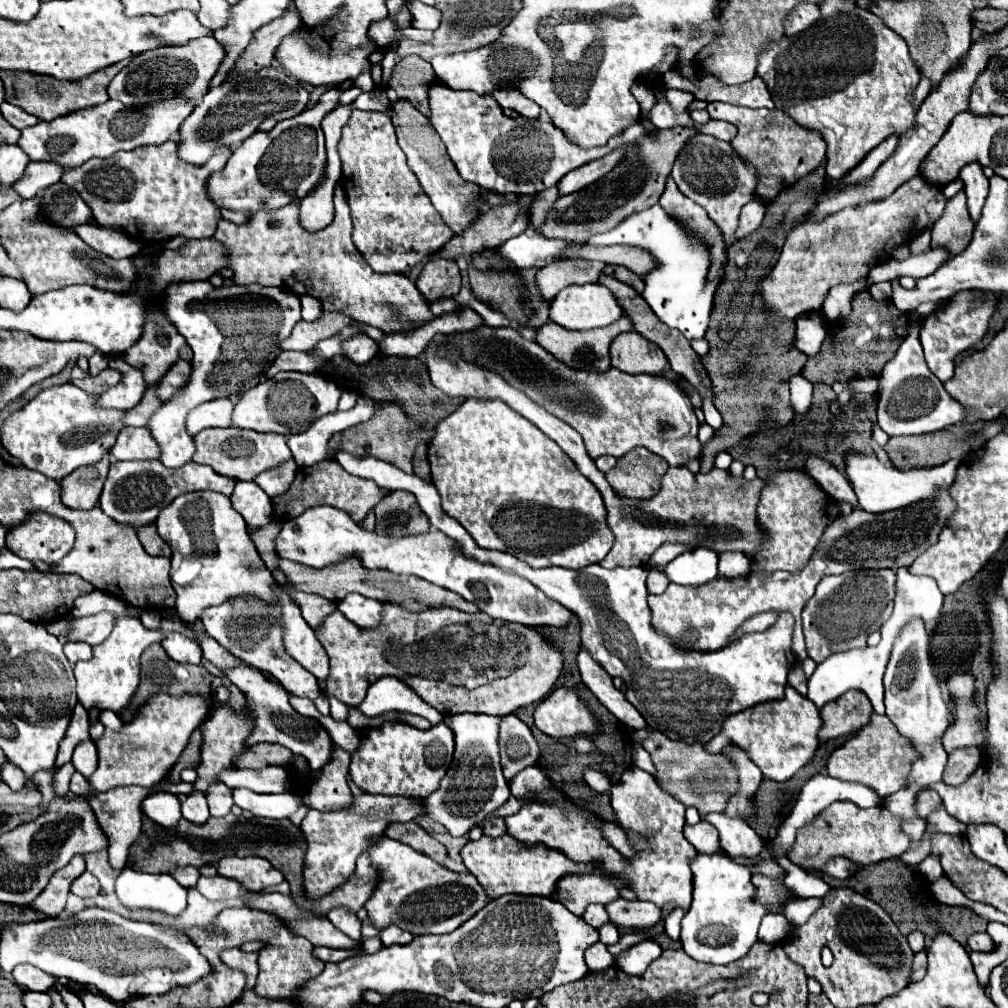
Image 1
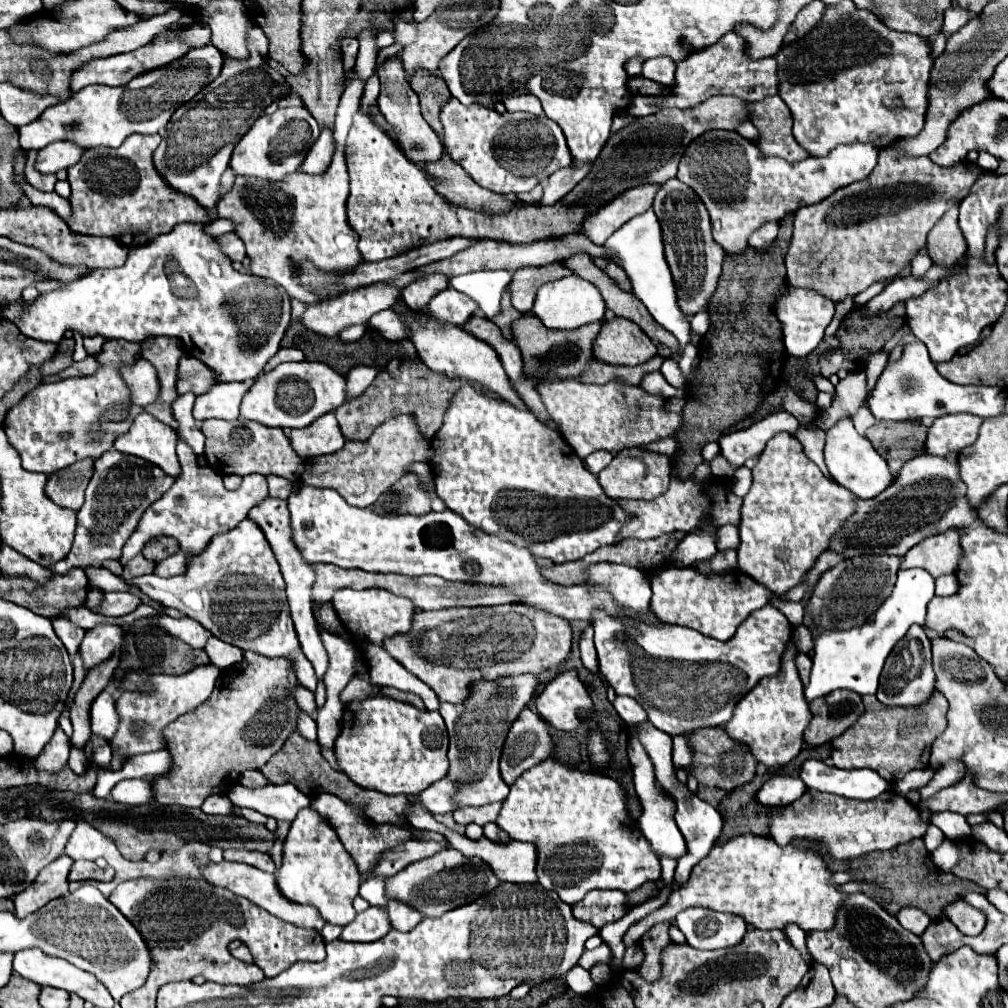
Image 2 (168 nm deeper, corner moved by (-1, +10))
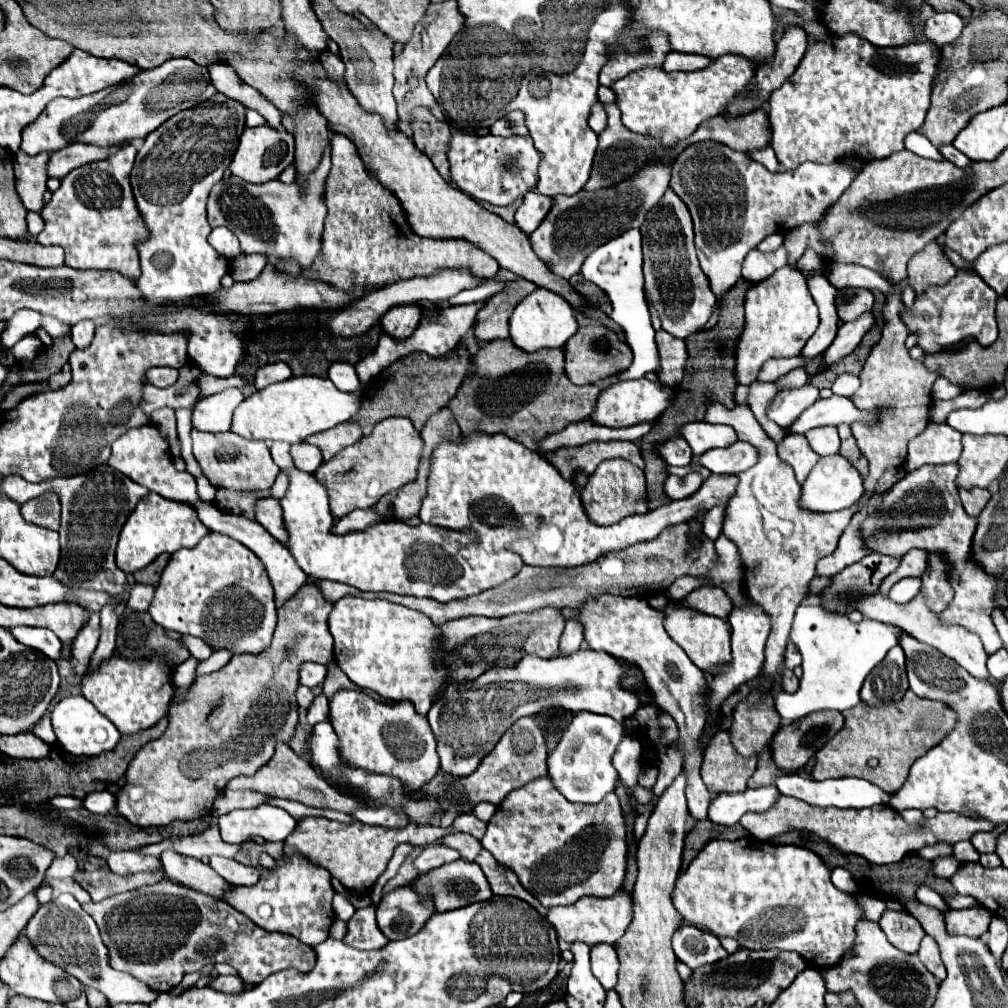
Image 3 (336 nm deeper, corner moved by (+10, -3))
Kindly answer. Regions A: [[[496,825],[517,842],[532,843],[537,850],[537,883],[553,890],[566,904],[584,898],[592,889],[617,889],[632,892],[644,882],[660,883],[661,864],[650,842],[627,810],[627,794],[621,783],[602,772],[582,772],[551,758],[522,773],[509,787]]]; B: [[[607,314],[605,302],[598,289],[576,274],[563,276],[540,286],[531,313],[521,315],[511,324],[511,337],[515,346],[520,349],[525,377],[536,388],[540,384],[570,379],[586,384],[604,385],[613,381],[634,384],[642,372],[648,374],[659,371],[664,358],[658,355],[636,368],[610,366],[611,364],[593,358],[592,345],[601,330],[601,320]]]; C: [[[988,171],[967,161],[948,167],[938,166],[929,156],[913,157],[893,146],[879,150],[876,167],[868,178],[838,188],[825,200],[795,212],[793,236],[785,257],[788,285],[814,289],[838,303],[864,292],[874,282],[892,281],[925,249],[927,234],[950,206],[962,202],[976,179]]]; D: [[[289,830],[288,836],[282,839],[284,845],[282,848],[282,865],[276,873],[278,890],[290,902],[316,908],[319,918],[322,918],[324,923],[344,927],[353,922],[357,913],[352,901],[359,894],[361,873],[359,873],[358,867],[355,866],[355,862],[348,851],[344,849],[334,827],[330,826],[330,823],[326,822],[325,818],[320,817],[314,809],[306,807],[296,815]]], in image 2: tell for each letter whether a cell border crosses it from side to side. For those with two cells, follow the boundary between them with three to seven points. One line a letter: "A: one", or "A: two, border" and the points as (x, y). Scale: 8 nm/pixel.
A: one
B: two, border (530, 313), (549, 329), (573, 329), (594, 321), (600, 321)
C: one
D: one

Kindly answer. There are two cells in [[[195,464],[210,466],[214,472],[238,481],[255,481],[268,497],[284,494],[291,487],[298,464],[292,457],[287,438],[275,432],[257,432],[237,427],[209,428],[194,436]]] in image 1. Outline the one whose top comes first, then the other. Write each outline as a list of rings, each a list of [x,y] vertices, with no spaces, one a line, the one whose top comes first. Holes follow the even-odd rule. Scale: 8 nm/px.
[[[237,427],[209,428],[194,436],[195,464],[210,466],[214,472],[238,481],[255,481],[261,472],[278,467],[292,457],[287,438],[275,432],[257,432]]]
[[[293,457],[284,460],[278,467],[269,468],[269,471],[257,475],[255,482],[265,490],[268,497],[275,497],[284,494],[291,487],[299,467]]]

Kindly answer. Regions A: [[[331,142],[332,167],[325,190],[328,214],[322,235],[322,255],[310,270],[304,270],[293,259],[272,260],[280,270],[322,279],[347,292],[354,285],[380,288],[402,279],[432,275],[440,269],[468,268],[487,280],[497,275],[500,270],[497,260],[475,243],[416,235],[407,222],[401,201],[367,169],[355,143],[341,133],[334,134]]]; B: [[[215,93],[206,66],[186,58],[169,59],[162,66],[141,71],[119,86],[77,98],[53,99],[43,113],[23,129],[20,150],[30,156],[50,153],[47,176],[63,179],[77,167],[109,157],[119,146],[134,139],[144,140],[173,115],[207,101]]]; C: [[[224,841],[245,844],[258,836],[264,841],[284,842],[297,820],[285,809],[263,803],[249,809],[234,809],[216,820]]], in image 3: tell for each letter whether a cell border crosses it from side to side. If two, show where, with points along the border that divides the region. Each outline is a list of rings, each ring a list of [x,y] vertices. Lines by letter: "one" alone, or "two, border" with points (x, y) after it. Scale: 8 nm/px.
A: one
B: two, border (113, 149), (102, 149), (98, 146), (77, 141), (63, 148), (58, 148), (50, 154)
C: one

